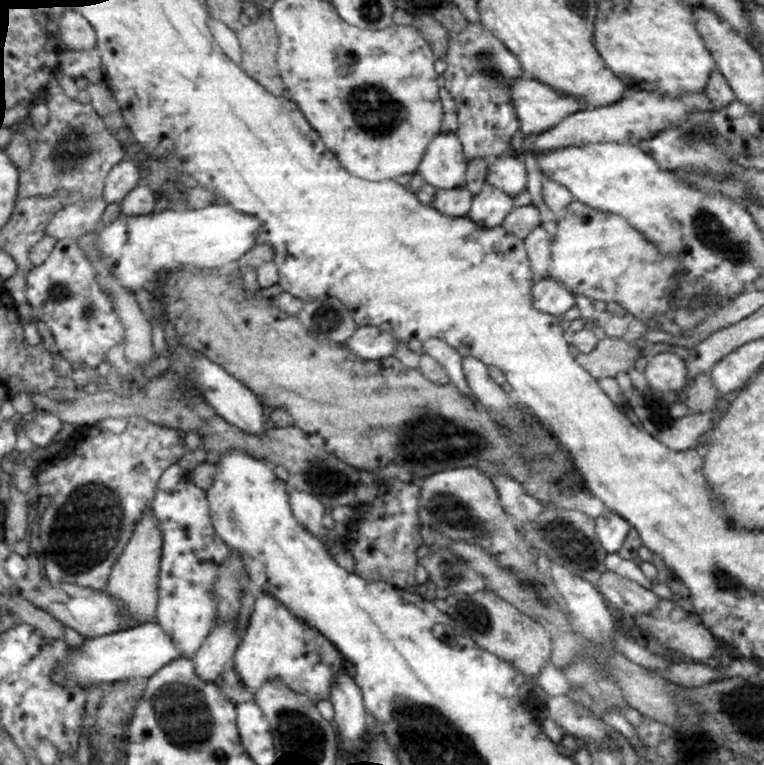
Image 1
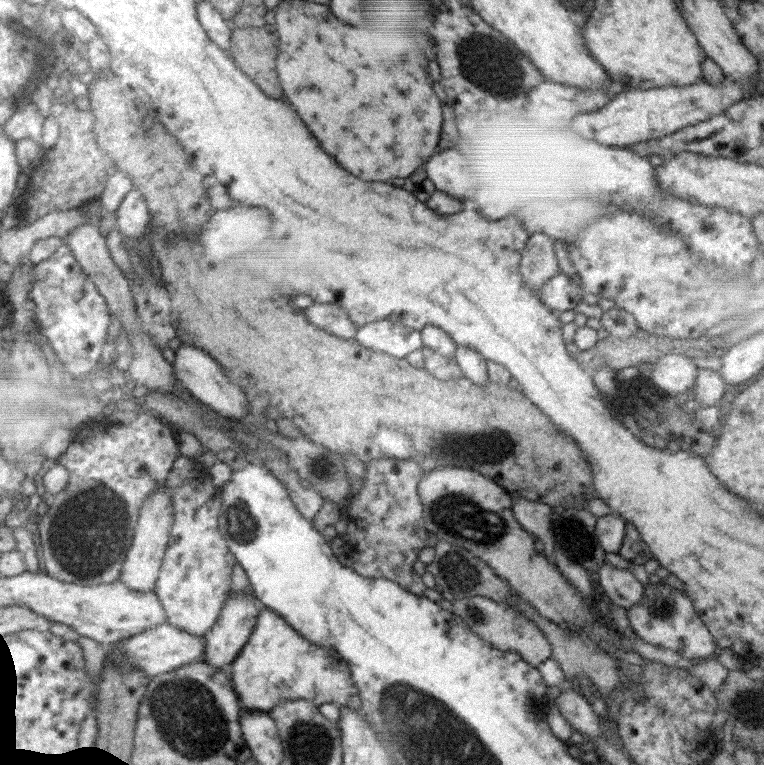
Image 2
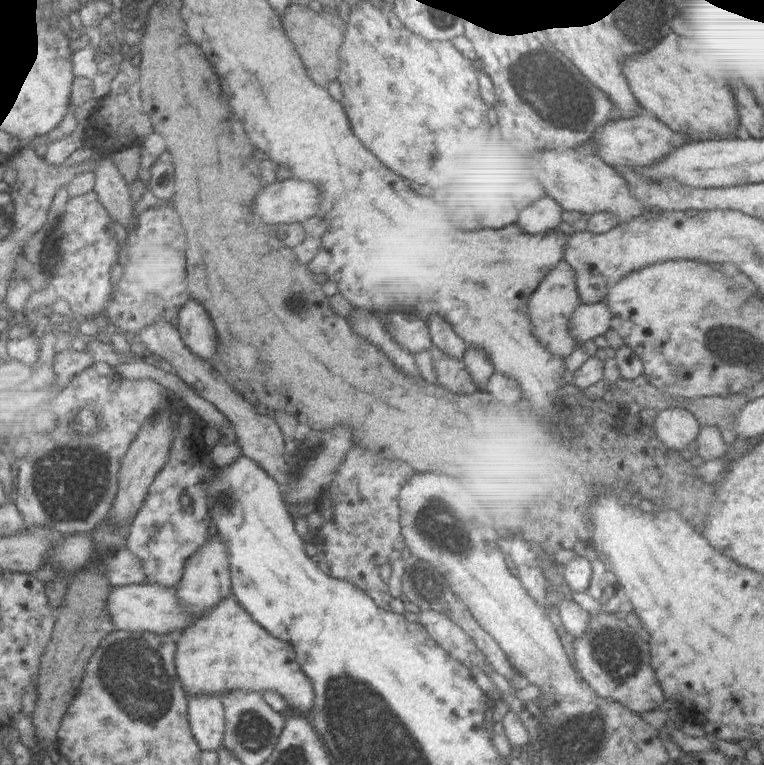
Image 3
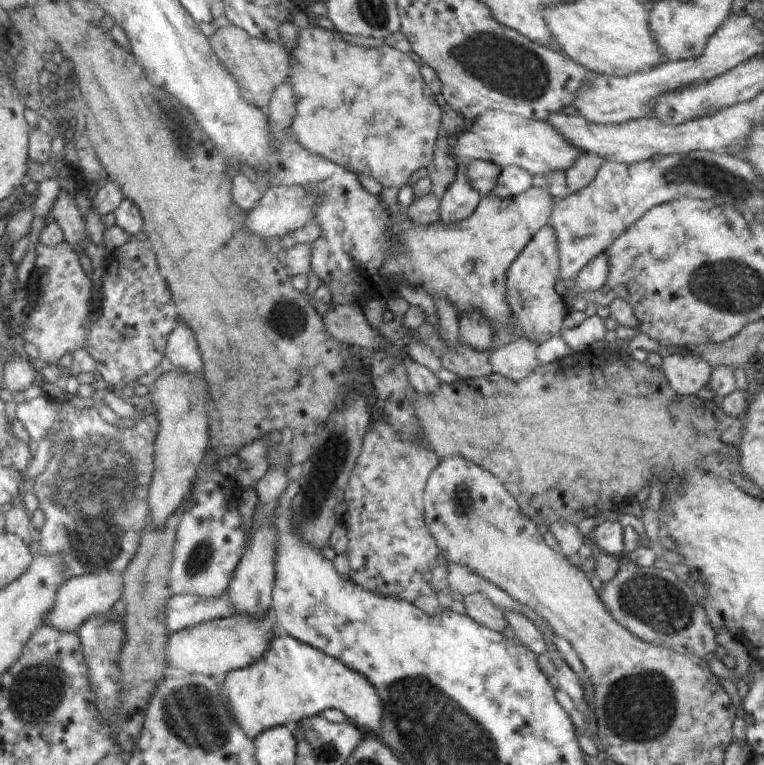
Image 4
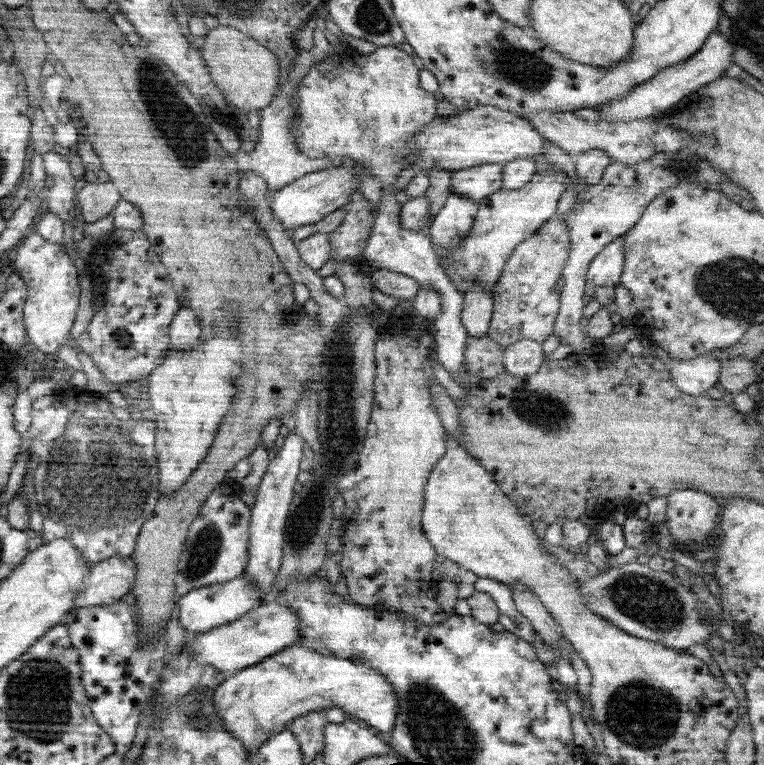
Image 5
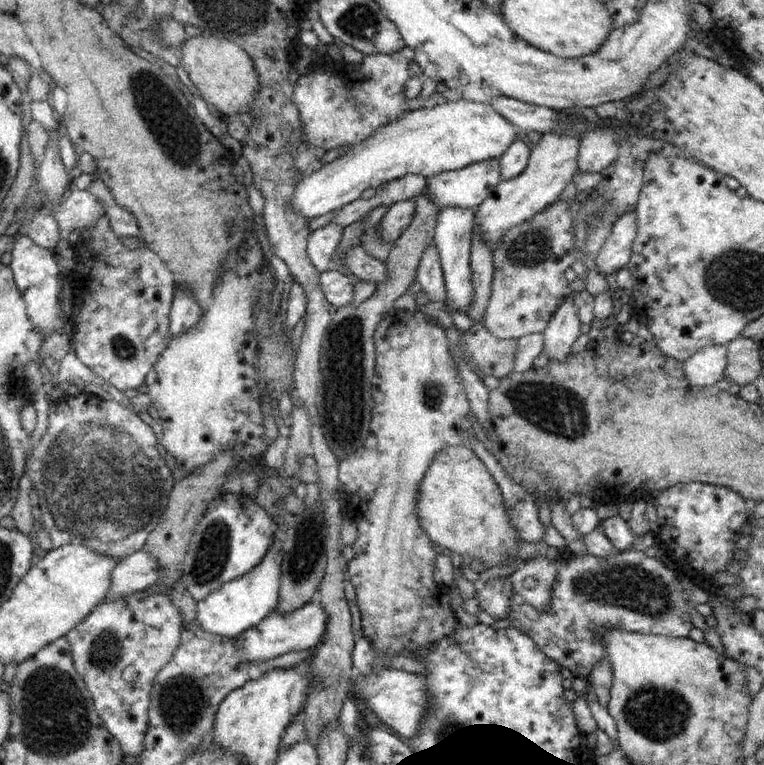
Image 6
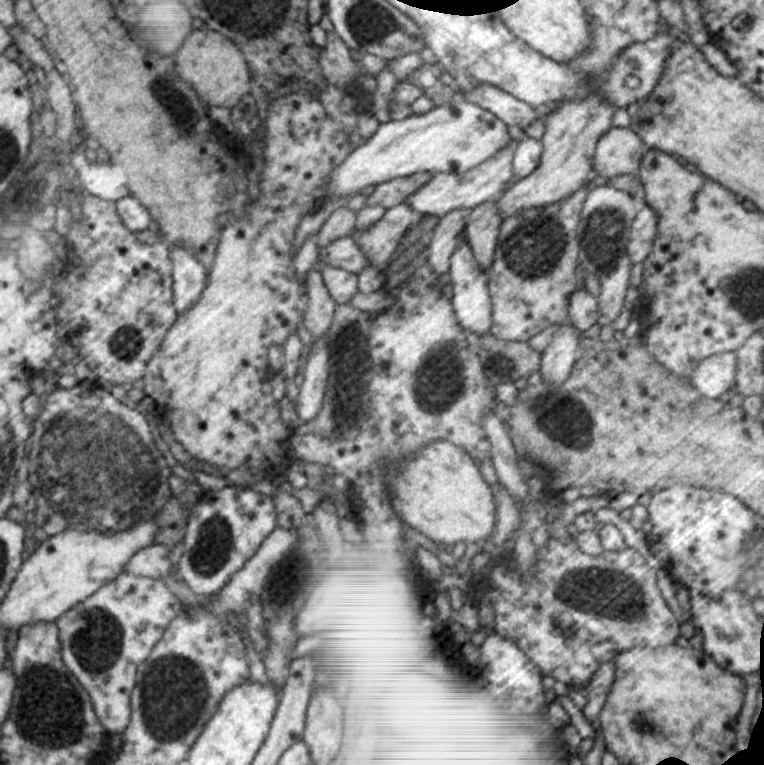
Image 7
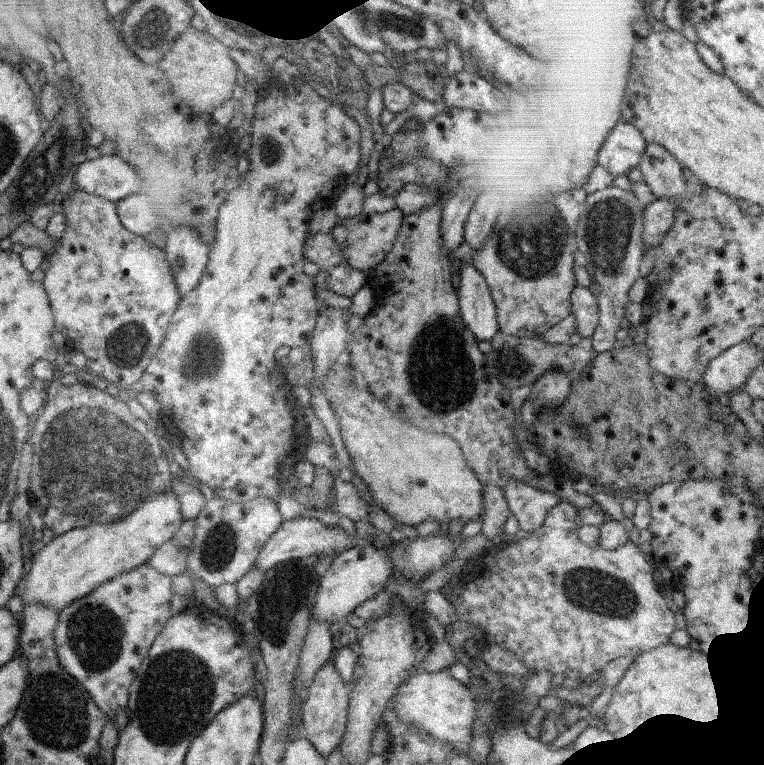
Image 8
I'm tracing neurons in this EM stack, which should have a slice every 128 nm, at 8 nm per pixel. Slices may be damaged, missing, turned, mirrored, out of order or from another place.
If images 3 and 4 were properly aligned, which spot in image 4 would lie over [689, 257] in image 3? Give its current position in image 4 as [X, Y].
[661, 204]

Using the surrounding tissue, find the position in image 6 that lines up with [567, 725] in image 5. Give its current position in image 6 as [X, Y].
[577, 719]

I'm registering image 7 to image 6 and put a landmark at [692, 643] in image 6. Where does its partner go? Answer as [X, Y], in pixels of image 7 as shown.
[684, 652]

